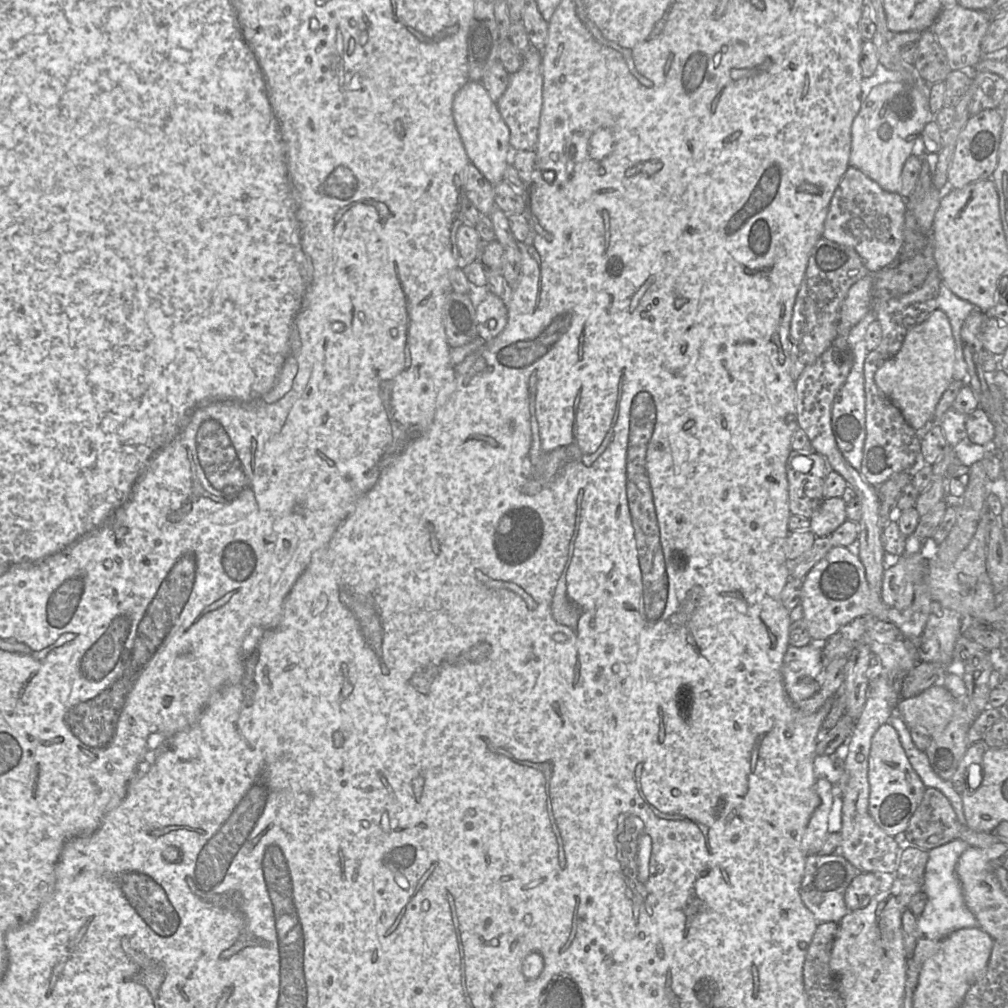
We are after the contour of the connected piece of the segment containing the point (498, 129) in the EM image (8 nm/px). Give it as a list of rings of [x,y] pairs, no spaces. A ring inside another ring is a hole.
[[[469,79],[461,87],[453,99],[452,114],[469,160],[490,183],[494,185],[501,182],[513,152],[510,130],[481,82]]]

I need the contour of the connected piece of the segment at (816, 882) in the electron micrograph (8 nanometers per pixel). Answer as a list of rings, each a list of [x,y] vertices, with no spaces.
[[[840,853],[831,855],[815,854],[806,857],[804,874],[800,886],[800,897],[806,908],[813,914],[818,925],[825,922],[839,923],[850,912],[844,895],[851,881],[860,873]]]

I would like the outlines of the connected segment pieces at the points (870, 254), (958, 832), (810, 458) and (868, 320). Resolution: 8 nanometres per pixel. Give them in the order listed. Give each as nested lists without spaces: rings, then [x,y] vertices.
[[[849,166],[836,188],[824,222],[822,237],[852,247],[870,272],[898,259],[904,243],[906,199],[883,190],[859,169]]]
[[[925,788],[923,797],[911,816],[908,826],[904,831],[905,838],[910,846],[923,850],[930,850],[948,843],[954,839],[965,841],[972,847],[987,848],[999,842],[991,832],[980,832],[962,825],[954,812],[947,797],[936,788]]]
[[[792,449],[786,461],[789,507],[792,515],[808,519],[825,500],[824,482],[832,471],[827,460],[814,449]]]
[[[869,311],[849,332],[847,340],[853,352],[853,365],[848,377],[837,392],[832,404],[831,425],[839,450],[848,463],[857,471],[861,469],[863,448],[866,437],[865,413],[865,379],[864,362],[868,354],[866,347],[866,331],[876,320],[874,311]]]

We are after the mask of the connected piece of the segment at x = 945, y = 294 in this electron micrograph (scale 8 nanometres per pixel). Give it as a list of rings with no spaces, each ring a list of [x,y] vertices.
[[[942,280],[940,283],[937,306],[947,315],[952,328],[955,346],[962,346],[961,328],[975,306],[956,296]]]

